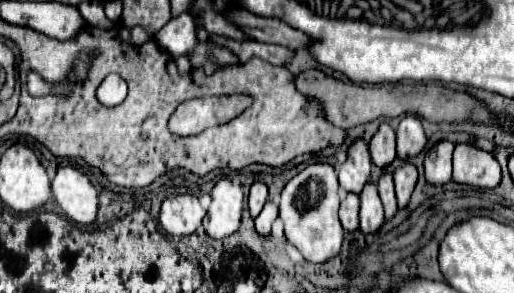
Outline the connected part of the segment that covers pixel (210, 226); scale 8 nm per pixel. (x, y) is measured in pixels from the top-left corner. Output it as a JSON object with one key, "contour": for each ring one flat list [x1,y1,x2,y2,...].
{"contour":[[222,179,214,185,212,189,212,205,208,209,208,215,204,219,204,229,212,239,224,239,230,237,232,233,236,233,240,229,240,219,242,219,242,201,244,201,244,193,240,185,234,185,230,179]]}

